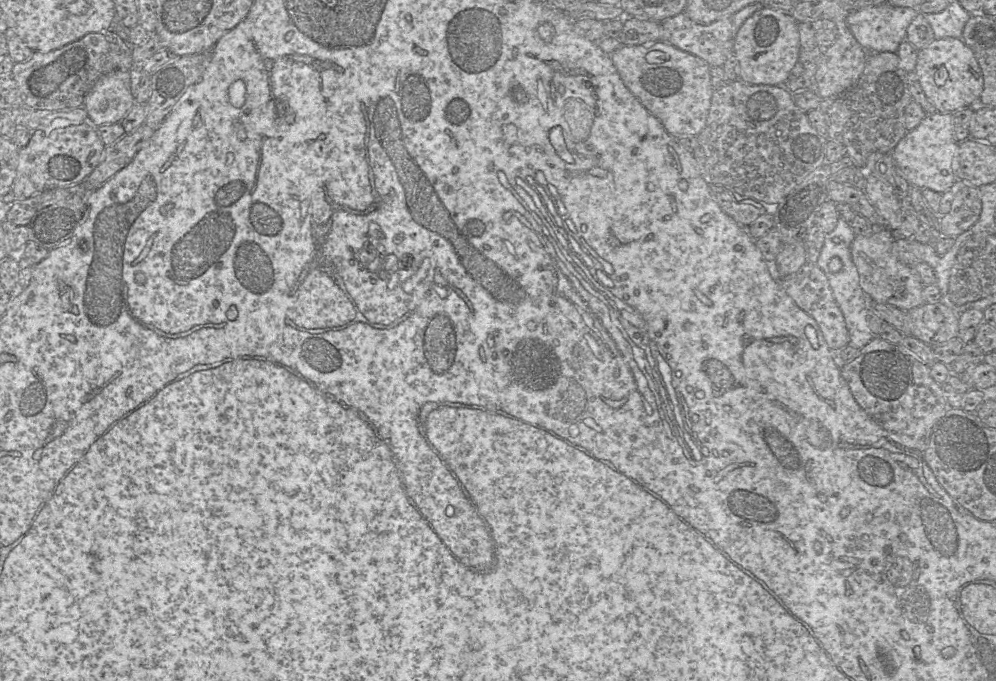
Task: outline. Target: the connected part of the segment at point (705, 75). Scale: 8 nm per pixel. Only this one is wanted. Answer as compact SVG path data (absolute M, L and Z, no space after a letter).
M658 40L643 45L622 45L610 55L622 83L637 99L643 109L675 139L683 135L698 136L705 127L714 88L711 84L711 67L700 57Z

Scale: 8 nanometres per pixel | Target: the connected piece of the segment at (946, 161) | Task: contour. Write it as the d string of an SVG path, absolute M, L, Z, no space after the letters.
M935 112L898 142L891 156L901 176L911 187L943 194L956 178L956 157L959 143L954 138L952 114Z

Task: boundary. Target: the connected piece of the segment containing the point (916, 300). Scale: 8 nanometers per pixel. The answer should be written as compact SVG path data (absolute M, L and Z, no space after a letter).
M877 228L870 236L856 236L850 245L851 258L857 268L860 285L872 300L909 311L925 303L922 296L924 284L911 266L902 263L893 254L892 246L895 240L896 237L893 235L893 231L888 228Z

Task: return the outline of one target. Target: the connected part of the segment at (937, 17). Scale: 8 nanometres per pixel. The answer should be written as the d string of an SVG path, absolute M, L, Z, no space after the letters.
M959 2L949 3L947 8L939 13L924 14L936 39L945 37L960 39L963 28L970 16L971 14Z

